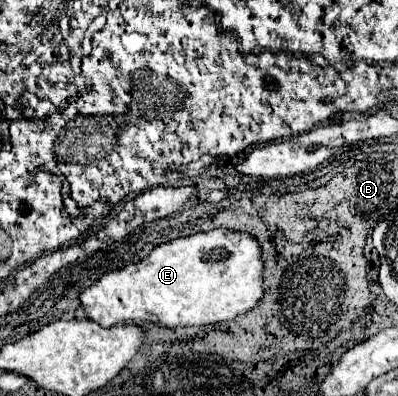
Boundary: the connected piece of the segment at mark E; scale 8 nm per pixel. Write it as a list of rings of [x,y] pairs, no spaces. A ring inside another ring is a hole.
[[[213,229],[205,233],[195,233],[189,237],[179,237],[157,245],[145,259],[139,263],[127,265],[117,271],[109,271],[93,285],[85,287],[77,299],[87,315],[87,319],[113,327],[121,323],[149,321],[157,327],[187,327],[187,325],[211,325],[221,321],[231,321],[237,315],[253,309],[263,297],[263,261],[261,245],[249,233],[237,233],[227,229]]]

